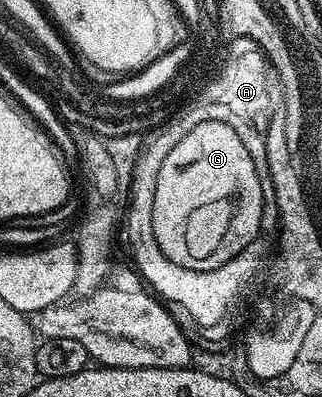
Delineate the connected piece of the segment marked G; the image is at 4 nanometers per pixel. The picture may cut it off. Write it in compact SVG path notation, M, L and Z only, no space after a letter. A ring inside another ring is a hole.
M223 122L197 124L194 130L189 132L189 136L181 140L181 144L173 148L173 152L169 152L169 156L165 157L165 162L161 165L161 172L157 179L157 188L149 198L149 205L153 208L153 232L161 252L165 252L165 256L169 256L169 260L173 260L173 264L181 264L181 268L222 271L221 268L226 262L233 261L255 237L260 237L259 225L265 217L265 210L263 210L263 186L265 190L265 182L263 178L262 182L259 176L261 176L261 170L250 159L248 149L241 144L241 139L236 132L233 132L233 128Z

